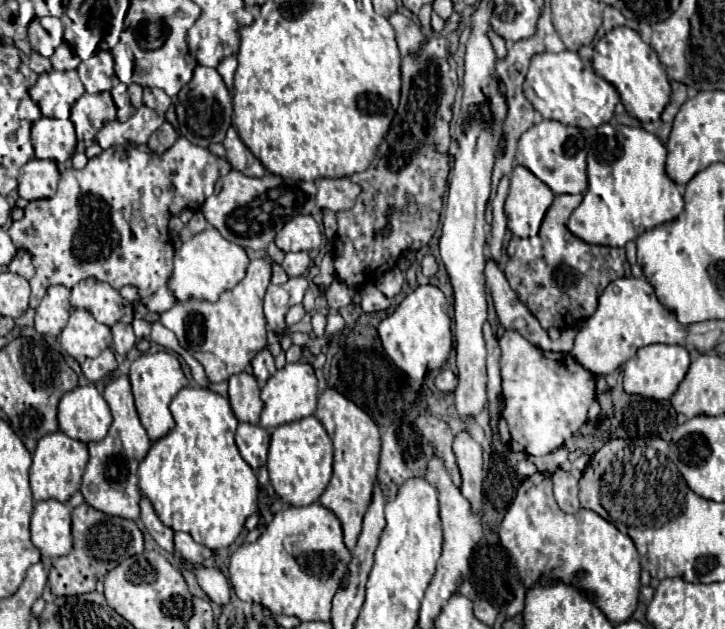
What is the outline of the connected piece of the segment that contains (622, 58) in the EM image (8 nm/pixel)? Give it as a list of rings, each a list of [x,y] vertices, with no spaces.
[[[614,27],[610,33],[606,33],[594,47],[592,65],[600,77],[610,81],[618,89],[622,103],[630,115],[638,117],[642,123],[660,119],[664,107],[670,101],[668,75],[656,51],[646,41],[642,41],[642,37],[634,29]]]

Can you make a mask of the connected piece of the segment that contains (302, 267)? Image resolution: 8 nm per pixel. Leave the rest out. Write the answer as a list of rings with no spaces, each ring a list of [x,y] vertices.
[[[300,251],[300,253],[288,253],[282,261],[282,269],[290,275],[290,277],[298,277],[298,275],[304,275],[308,269],[310,269],[310,255]]]

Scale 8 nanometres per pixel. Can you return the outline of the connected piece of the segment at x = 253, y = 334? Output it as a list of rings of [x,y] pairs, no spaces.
[[[254,259],[248,265],[244,279],[224,291],[218,301],[204,301],[204,299],[188,299],[176,303],[170,311],[160,315],[160,323],[174,331],[178,343],[198,359],[204,369],[206,377],[212,383],[226,381],[230,375],[242,373],[252,357],[266,347],[266,317],[264,317],[264,295],[272,279],[272,265],[266,259]]]

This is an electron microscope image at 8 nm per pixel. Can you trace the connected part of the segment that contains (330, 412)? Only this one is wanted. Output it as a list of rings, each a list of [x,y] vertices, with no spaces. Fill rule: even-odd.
[[[330,387],[318,397],[316,417],[326,427],[334,443],[334,473],[324,495],[320,497],[320,503],[336,513],[336,517],[342,521],[344,543],[348,549],[354,549],[362,529],[362,517],[372,501],[372,485],[376,479],[380,455],[380,431],[372,417],[364,413],[364,409],[360,409],[354,401],[348,401],[348,397],[336,393],[336,389]]]

